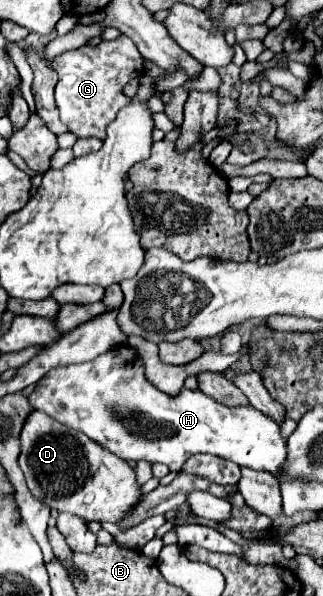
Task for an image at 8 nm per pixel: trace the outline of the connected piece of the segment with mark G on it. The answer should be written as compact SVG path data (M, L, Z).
M119 36L93 48L81 46L77 50L63 52L51 60L51 66L59 74L55 100L61 112L61 122L67 124L69 130L79 138L95 136L99 140L105 140L107 124L115 120L117 112L125 104L129 104L129 98L123 94L123 86L145 70L145 60L133 40Z

